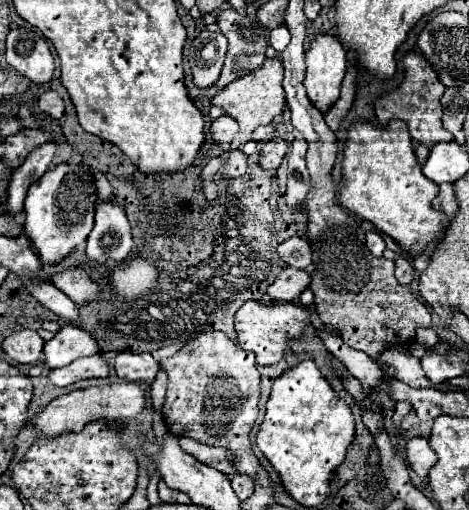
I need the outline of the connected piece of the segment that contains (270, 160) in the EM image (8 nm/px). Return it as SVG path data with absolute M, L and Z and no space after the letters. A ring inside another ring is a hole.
M272 139L272 141L268 141L262 147L262 151L260 151L260 165L264 169L276 169L276 167L280 167L286 151L288 151L288 141L284 141L284 139Z

